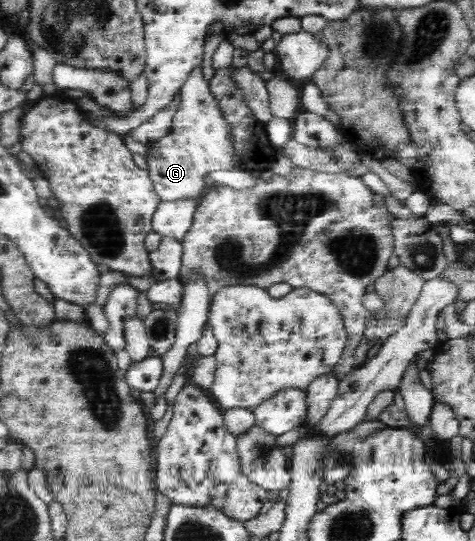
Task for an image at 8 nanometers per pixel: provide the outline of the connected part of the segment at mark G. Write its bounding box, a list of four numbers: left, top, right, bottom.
[147,66,233,201]

